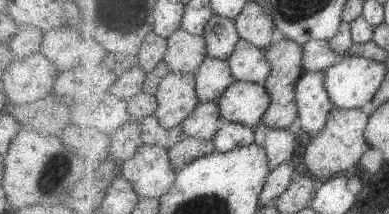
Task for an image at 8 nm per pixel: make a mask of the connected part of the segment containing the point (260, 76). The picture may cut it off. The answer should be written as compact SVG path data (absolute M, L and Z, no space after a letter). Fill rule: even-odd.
M243 39L228 62L237 81L264 85L273 72L273 64L269 64L266 52Z

